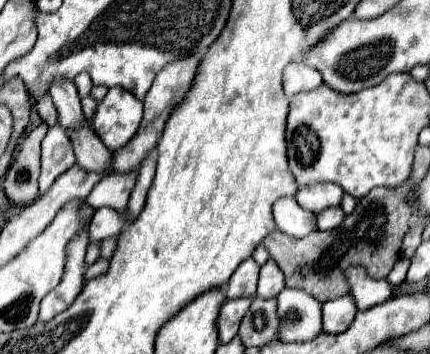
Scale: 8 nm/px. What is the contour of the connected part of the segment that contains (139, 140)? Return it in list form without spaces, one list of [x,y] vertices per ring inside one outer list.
[[[190,55],[184,59],[176,59],[172,63],[168,63],[166,67],[160,69],[160,73],[156,75],[150,91],[144,97],[144,119],[140,123],[140,129],[136,131],[136,135],[128,141],[128,145],[124,145],[122,149],[114,151],[114,165],[112,169],[116,173],[130,173],[130,171],[138,171],[142,161],[152,155],[152,151],[156,149],[156,143],[164,131],[164,125],[170,117],[170,113],[182,103],[182,99],[186,97],[186,91],[192,87],[192,79],[196,77],[200,65],[200,55]]]

